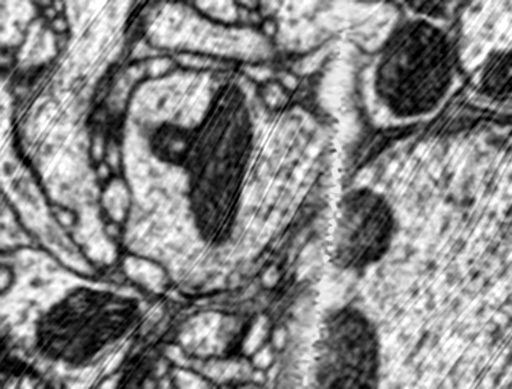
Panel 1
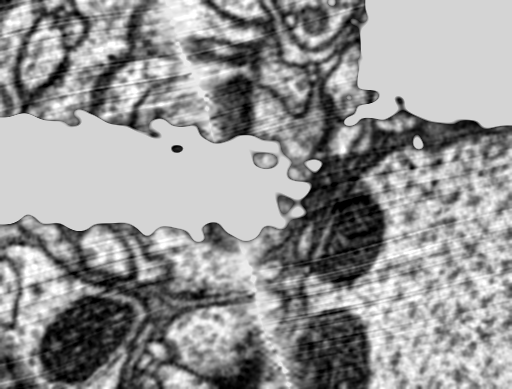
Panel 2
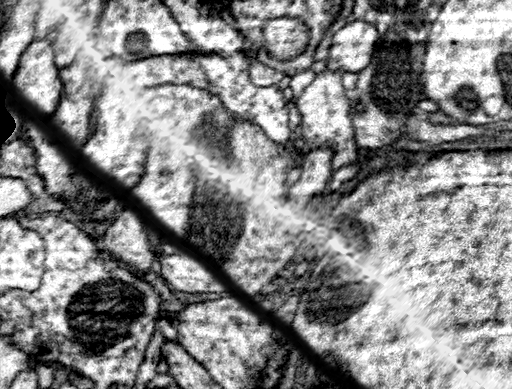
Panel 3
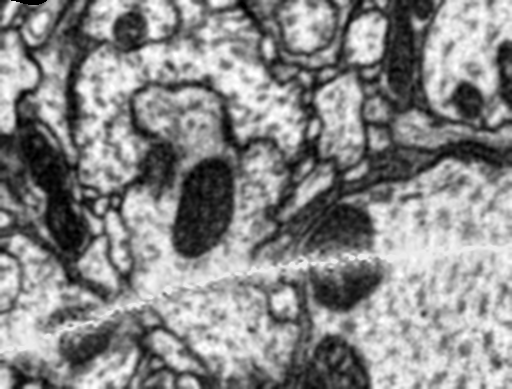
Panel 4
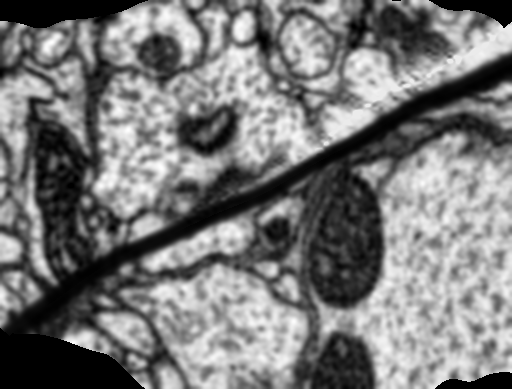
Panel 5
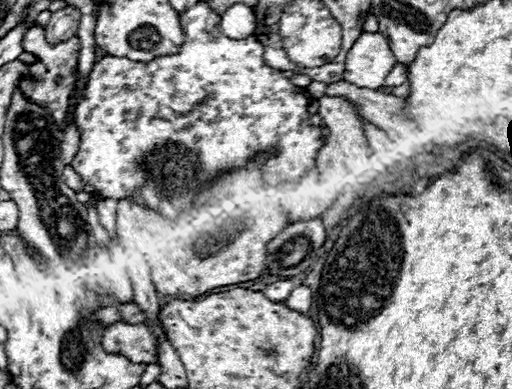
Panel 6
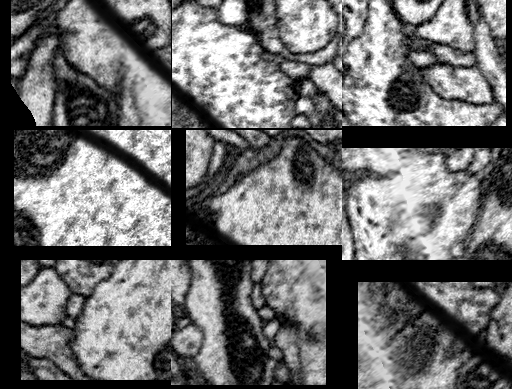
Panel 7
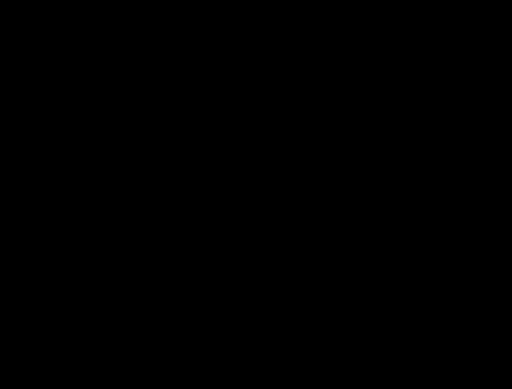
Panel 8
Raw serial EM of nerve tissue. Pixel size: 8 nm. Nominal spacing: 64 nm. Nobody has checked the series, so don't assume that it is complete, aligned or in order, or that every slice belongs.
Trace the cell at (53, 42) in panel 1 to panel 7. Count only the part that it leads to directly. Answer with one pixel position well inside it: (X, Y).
(36, 99)

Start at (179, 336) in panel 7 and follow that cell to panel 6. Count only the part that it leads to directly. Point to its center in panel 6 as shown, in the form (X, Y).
(2, 215)

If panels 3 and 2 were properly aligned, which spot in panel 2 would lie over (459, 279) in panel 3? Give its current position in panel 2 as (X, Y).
(467, 270)

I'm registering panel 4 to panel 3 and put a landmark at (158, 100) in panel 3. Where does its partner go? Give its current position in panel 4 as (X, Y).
(159, 95)

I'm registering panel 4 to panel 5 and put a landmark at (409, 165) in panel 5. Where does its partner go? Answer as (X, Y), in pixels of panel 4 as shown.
(403, 194)

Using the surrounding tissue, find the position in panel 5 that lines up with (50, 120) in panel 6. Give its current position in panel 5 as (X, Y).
(73, 135)

